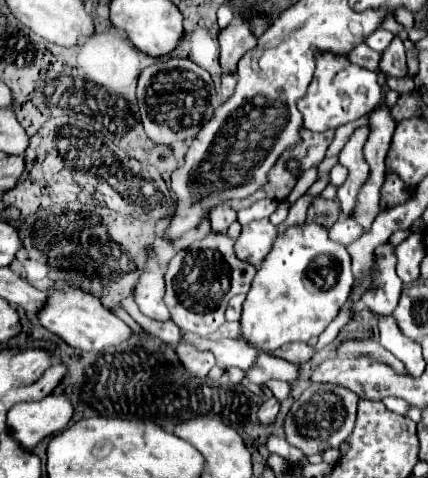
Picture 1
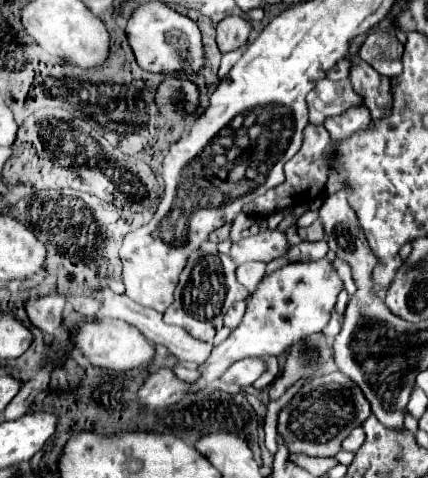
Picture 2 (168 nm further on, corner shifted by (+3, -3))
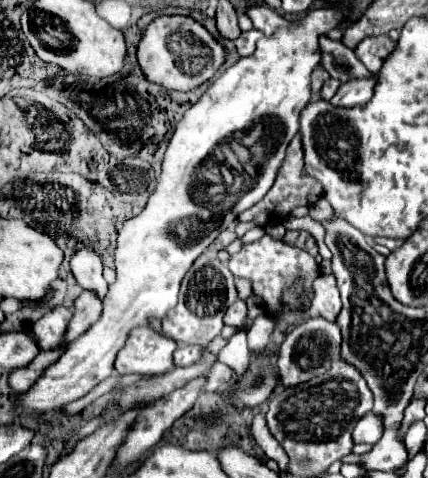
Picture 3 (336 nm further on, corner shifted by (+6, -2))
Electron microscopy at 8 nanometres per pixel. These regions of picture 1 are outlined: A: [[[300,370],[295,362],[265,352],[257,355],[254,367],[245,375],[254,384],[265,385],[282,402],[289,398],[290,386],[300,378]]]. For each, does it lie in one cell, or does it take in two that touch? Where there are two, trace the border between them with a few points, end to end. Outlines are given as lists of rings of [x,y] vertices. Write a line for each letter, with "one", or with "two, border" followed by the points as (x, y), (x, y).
A: two, border (290, 384), (286, 381), (270, 379), (265, 385)

